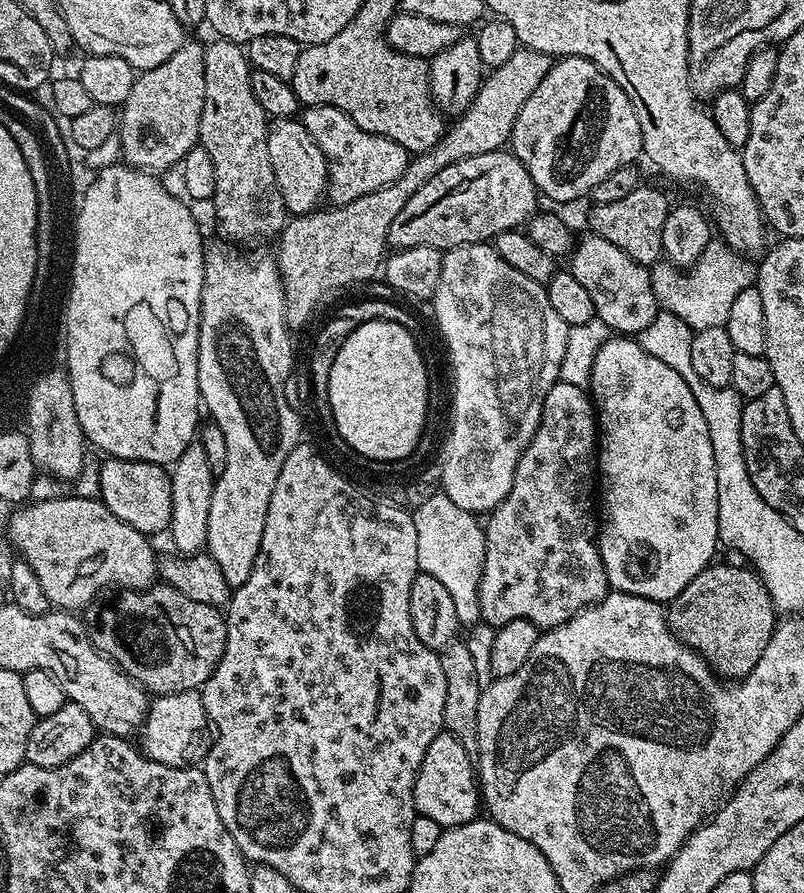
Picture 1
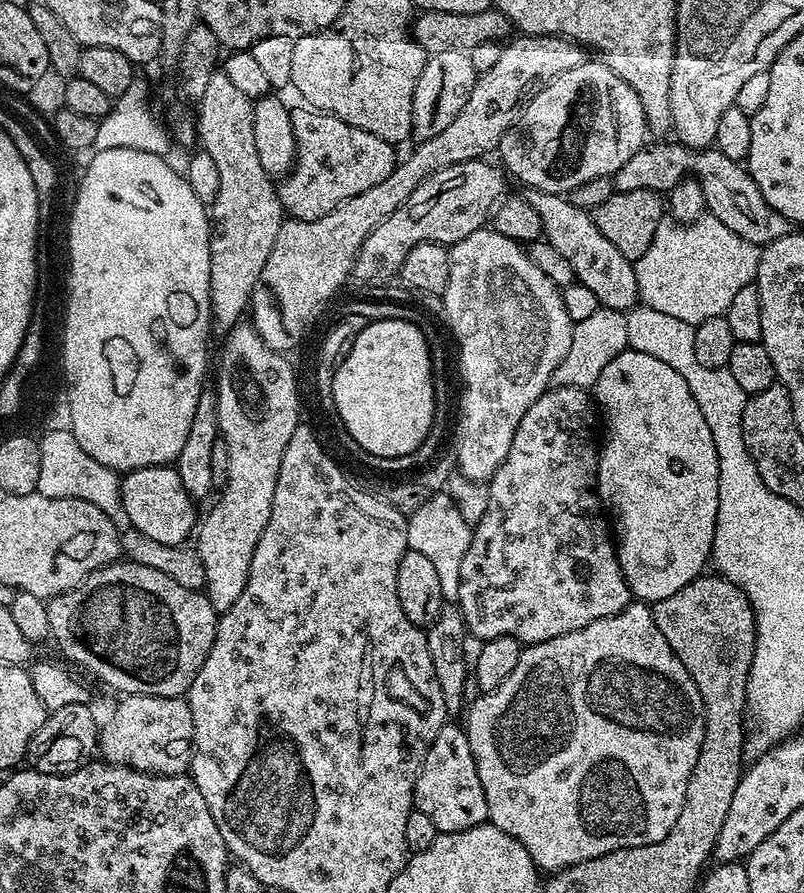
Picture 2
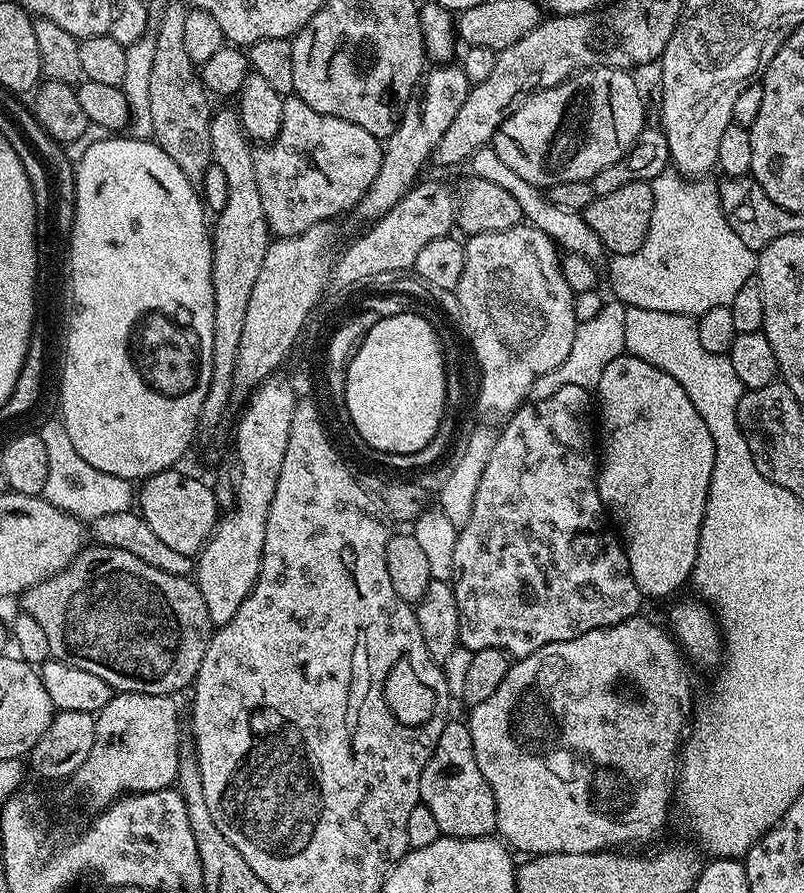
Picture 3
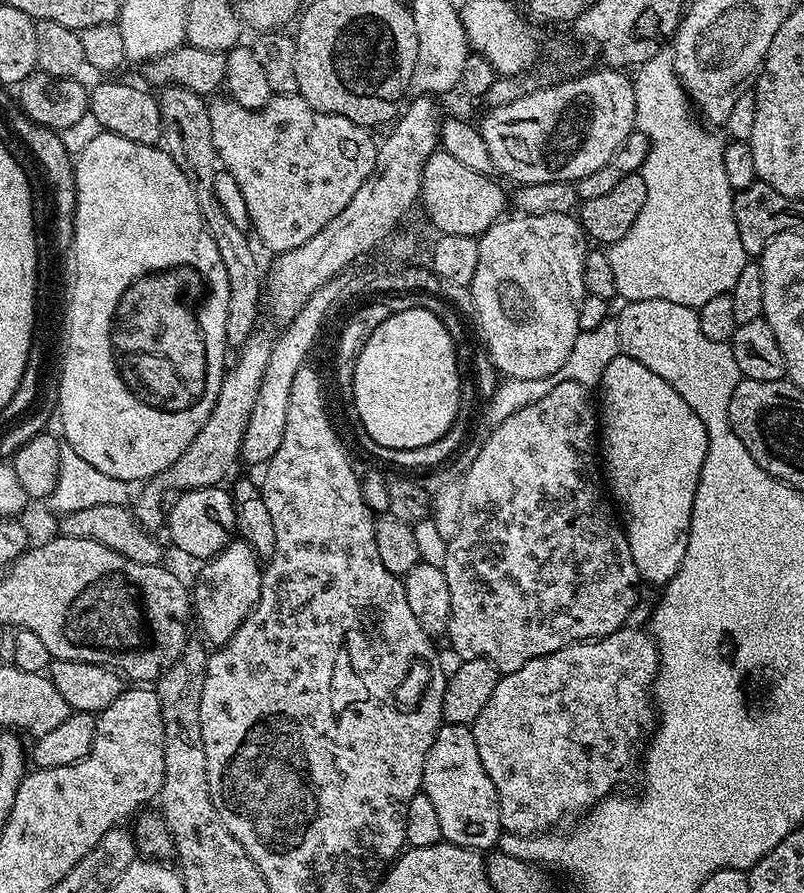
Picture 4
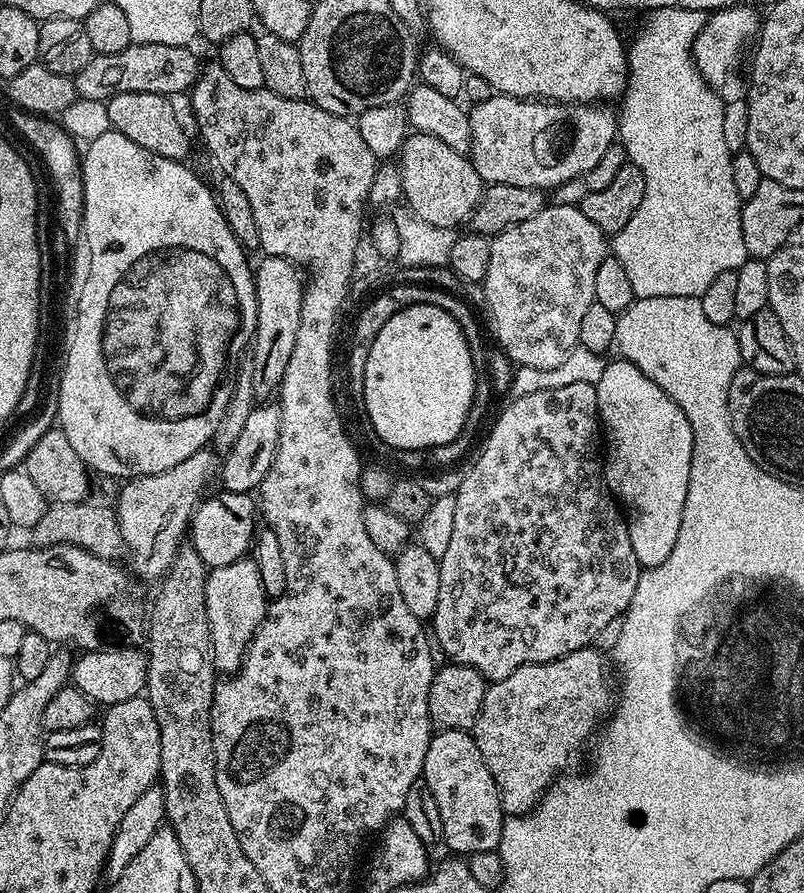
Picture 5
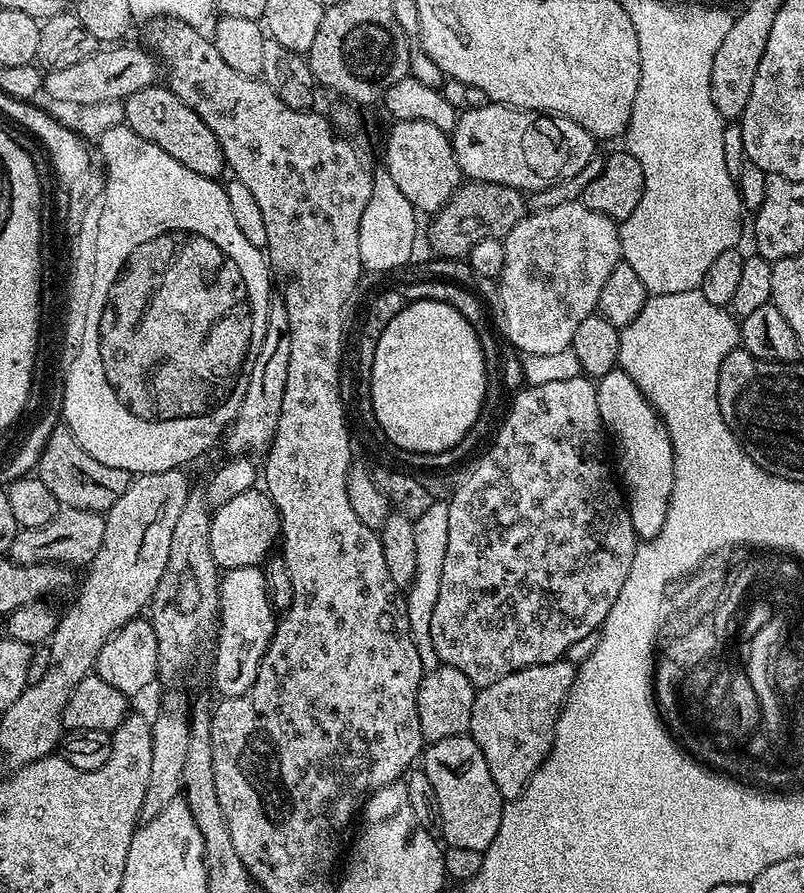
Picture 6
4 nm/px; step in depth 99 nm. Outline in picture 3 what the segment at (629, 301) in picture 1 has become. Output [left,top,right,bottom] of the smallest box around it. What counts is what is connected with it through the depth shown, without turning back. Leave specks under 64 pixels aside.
[470,146,605,262]

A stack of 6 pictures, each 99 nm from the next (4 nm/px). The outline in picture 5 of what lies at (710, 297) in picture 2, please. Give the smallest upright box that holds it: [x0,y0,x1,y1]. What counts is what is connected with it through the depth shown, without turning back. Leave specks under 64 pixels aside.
[610,8,750,298]

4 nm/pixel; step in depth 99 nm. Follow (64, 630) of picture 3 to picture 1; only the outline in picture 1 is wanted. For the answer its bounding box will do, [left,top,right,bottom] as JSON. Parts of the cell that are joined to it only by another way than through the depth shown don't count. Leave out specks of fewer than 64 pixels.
[94,583,228,696]

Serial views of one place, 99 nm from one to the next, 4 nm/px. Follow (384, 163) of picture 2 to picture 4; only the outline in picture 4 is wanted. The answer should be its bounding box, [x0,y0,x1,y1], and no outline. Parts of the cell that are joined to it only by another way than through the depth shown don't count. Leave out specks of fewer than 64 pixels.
[208,94,378,254]

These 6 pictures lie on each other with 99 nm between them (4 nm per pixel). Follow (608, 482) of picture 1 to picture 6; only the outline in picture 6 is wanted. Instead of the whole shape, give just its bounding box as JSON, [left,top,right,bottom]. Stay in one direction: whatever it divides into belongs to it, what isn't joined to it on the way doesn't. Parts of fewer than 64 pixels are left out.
[595,366,674,541]

